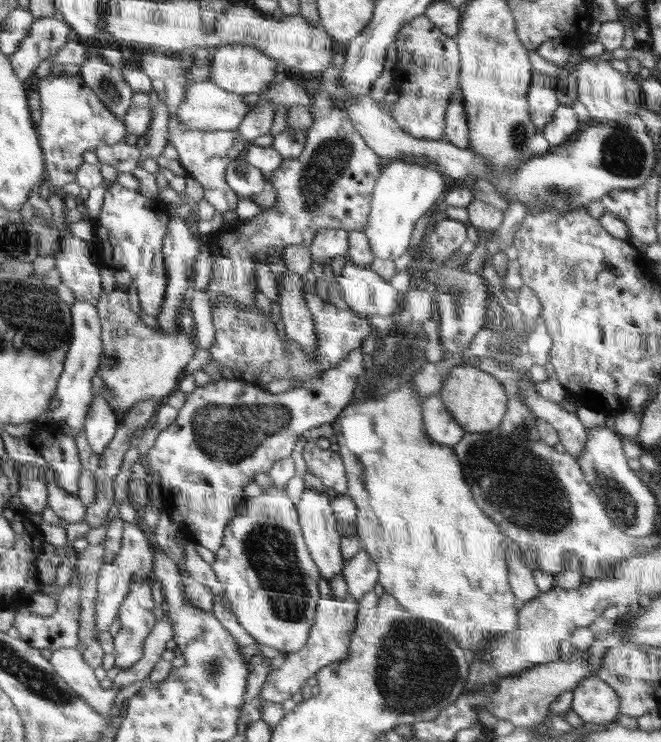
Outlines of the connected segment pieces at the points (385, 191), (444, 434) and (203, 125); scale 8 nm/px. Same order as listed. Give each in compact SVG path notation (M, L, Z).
M402 159L386 160L375 182L371 209L364 234L375 258L394 261L407 253L418 218L428 214L446 190L444 175L436 164Z
M430 393L421 404L422 418L426 432L441 445L453 447L465 435L465 429L450 416L446 406L442 404L441 394Z
M211 80L189 84L186 98L177 110L178 118L187 129L236 130L244 117L249 113L250 106L244 101L243 95L229 93Z

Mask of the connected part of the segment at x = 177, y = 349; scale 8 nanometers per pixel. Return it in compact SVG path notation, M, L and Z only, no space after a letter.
M116 288L110 294L102 293L96 308L101 318L102 339L102 365L99 366L97 375L102 378L108 387L108 392L100 393L104 402L110 406L110 410L118 417L119 421L130 412L132 406L142 404L144 400L152 400L154 406L159 407L166 402L167 398L178 389L179 382L183 376L183 370L196 354L195 340L181 330L175 333L163 334L148 328L140 320L136 312L132 312L128 300L128 292Z

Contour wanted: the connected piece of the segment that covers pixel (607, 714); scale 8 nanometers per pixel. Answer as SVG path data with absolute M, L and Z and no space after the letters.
M592 674L574 688L571 710L583 722L612 723L620 713L619 696L597 674Z

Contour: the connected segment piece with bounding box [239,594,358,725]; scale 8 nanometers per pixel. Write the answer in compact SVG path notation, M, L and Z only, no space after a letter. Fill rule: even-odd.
M346 595L344 598L330 597L321 598L317 602L315 610L315 621L309 632L309 637L304 648L296 652L288 653L283 663L274 667L266 681L263 683L260 693L254 699L244 702L239 714L240 720L247 725L254 724L261 719L261 704L264 701L283 703L304 685L306 680L315 676L316 672L323 666L332 662L342 661L349 653L349 644L352 633L355 629L357 619L358 602L352 595Z

